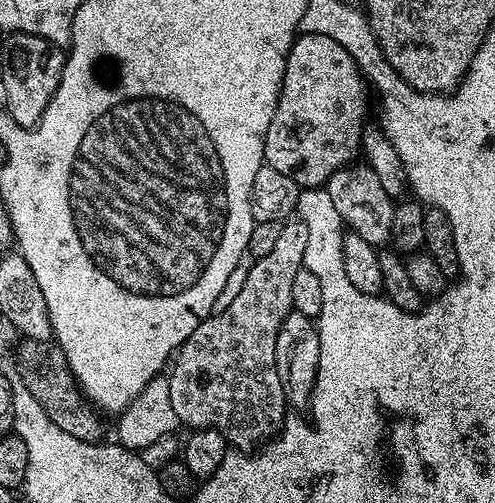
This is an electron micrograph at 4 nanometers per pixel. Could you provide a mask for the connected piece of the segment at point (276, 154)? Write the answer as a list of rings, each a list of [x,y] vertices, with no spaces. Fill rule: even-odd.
[[[302,32],[290,47],[278,105],[265,136],[264,162],[288,174],[299,189],[321,189],[341,168],[355,163],[366,120],[368,85],[352,54],[324,34]]]

